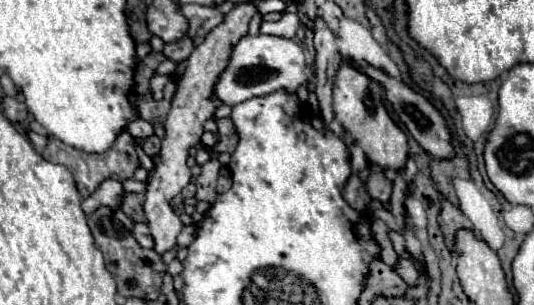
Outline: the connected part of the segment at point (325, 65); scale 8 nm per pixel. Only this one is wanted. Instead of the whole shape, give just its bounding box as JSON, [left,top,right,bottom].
[313,19,341,129]

